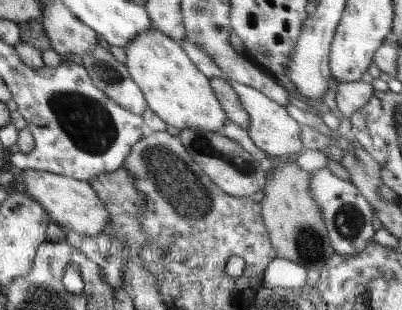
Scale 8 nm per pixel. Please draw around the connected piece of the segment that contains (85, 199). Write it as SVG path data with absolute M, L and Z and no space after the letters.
M33 169L24 170L19 181L25 185L25 194L40 202L51 220L64 230L93 236L103 232L103 228L107 228L111 220L103 201L87 181Z

